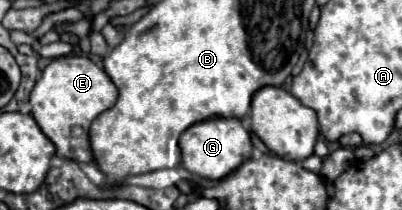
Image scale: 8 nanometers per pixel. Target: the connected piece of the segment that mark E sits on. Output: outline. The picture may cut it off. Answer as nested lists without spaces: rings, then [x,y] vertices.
[[[70,54],[52,60],[44,68],[42,78],[36,82],[30,94],[30,104],[32,104],[32,116],[36,118],[40,130],[54,142],[56,156],[74,162],[94,164],[94,156],[88,142],[88,128],[100,112],[116,104],[116,98],[118,98],[118,88],[102,68],[98,68],[86,56]]]

